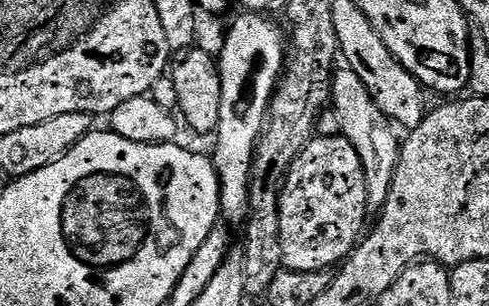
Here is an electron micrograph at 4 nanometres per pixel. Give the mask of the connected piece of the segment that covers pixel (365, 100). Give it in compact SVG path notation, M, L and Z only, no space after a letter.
M349 69L336 70L331 81L330 106L341 121L342 136L357 149L357 157L361 159L361 169L365 175L365 189L367 206L370 210L382 210L388 199L389 189L392 188L393 173L397 169L399 149L401 146L400 136L395 136L396 128L391 120L377 109L369 89Z

